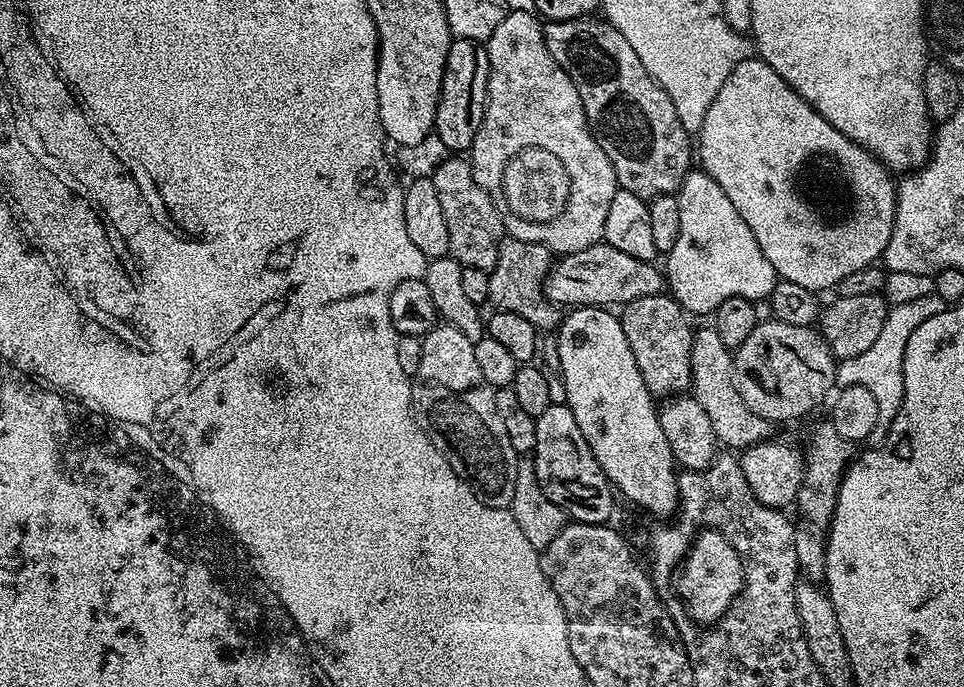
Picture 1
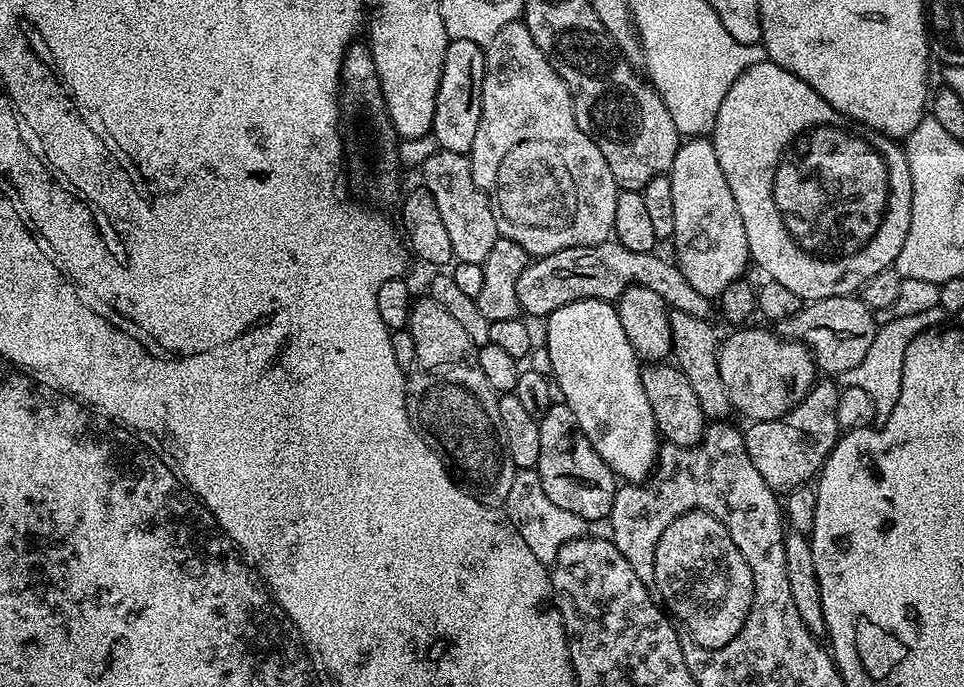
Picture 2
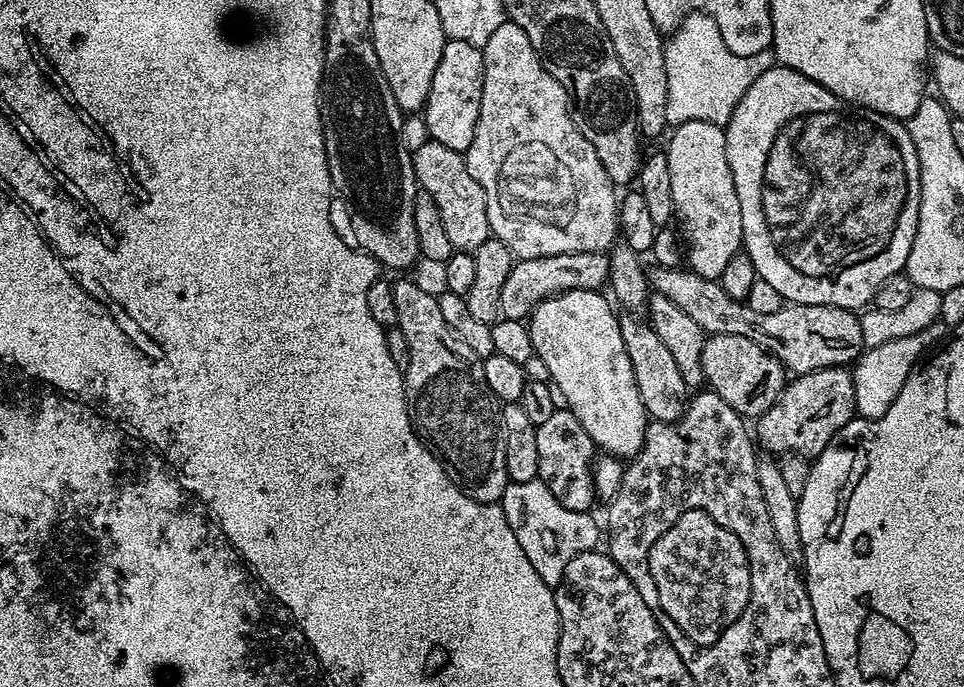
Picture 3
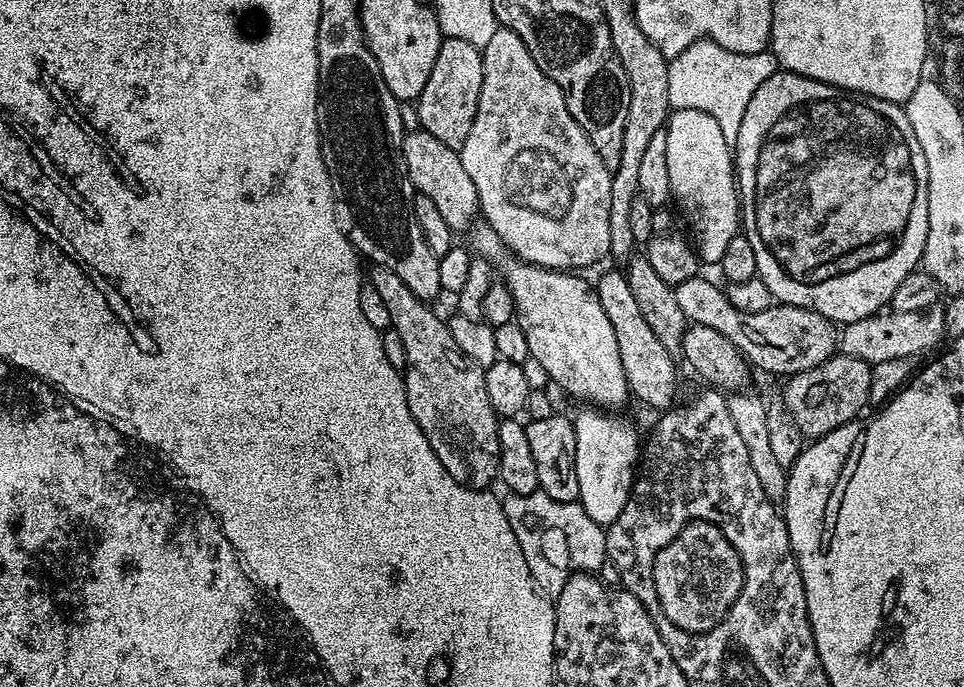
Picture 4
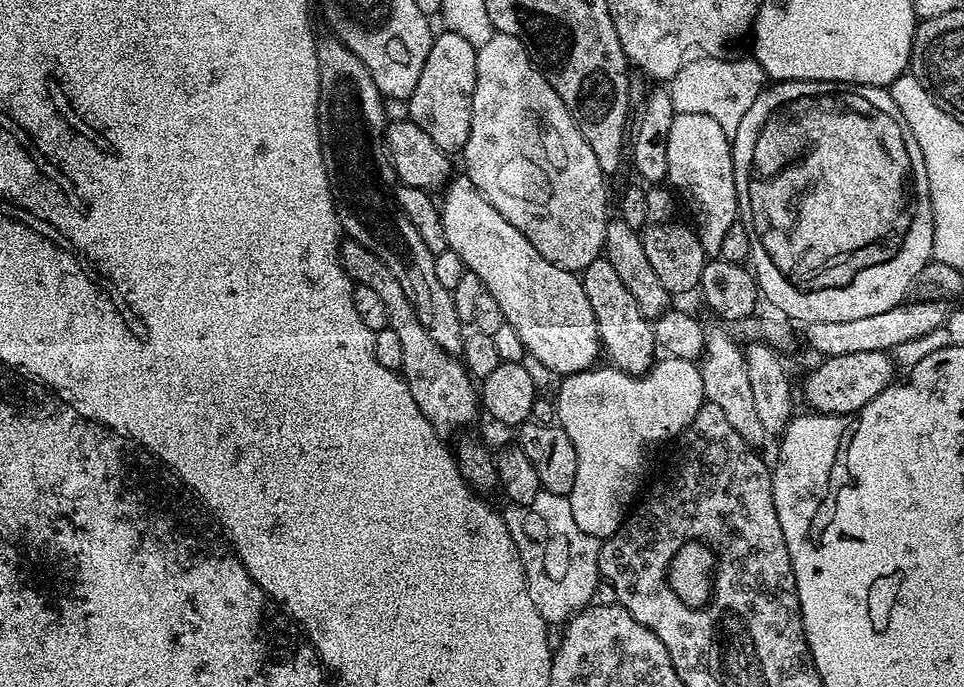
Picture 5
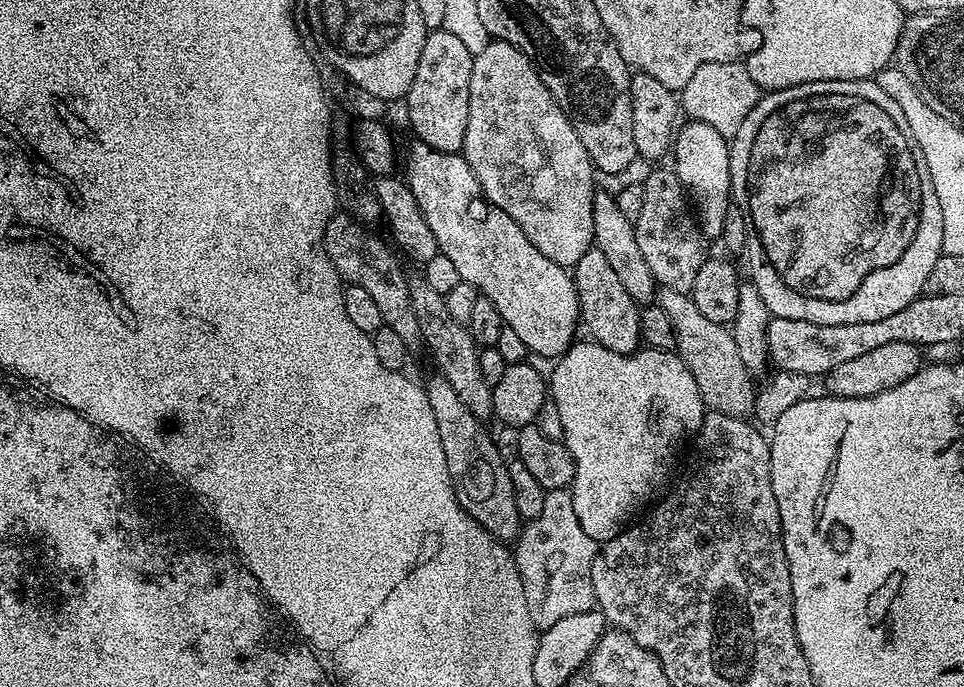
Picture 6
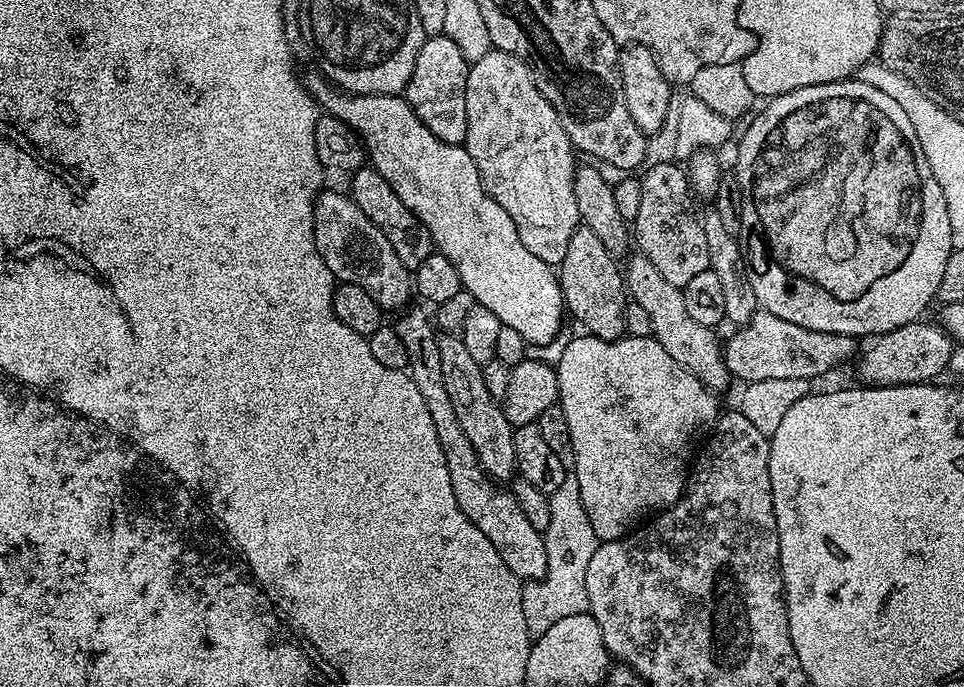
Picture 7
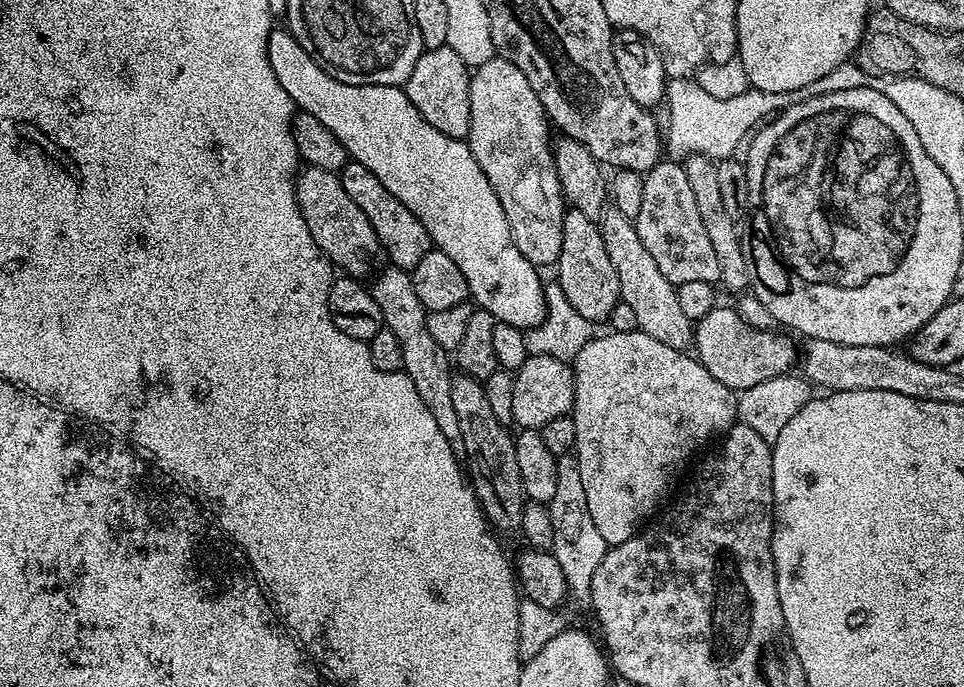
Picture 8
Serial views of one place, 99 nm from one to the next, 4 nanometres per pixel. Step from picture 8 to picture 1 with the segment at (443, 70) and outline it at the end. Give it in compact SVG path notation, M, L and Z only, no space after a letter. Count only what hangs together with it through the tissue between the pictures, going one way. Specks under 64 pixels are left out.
M453 39L440 87L434 134L442 138L449 153L464 154L471 149L474 134L482 126L484 103L488 100L488 49L481 41Z

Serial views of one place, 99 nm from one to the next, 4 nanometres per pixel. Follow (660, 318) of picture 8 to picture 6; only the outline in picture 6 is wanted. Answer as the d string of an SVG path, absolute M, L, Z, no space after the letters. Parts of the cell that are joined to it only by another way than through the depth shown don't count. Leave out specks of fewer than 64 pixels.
M660 288L658 303L670 320L672 332L676 336L675 351L690 370L690 374L694 374L694 382L698 382L705 409L747 417L753 411L756 392L754 384L752 388L753 377L738 355L738 346L734 346L731 331L725 325L710 322L710 318L706 318L706 314L702 314L702 310L694 306L691 295L687 292Z

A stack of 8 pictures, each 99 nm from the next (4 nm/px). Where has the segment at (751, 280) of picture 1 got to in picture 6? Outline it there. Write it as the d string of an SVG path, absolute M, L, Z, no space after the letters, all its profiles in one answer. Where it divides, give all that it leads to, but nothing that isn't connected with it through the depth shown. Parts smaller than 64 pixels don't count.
M688 120L679 125L674 137L674 147L670 152L674 171L682 182L691 207L694 209L696 222L700 225L700 233L705 238L722 237L722 226L726 226L726 210L730 206L732 191L728 149L726 137L718 134L714 126L706 126L706 122Z

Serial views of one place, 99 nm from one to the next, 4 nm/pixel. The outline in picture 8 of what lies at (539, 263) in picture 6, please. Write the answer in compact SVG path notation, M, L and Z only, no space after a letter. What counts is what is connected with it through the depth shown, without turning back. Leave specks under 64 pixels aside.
M273 27L268 36L268 57L274 70L274 78L290 94L293 105L306 114L314 114L338 142L347 150L349 157L357 160L414 218L426 226L433 245L446 258L450 258L462 270L466 278L468 295L479 307L485 308L496 321L525 330L536 328L544 318L544 284L538 273L537 265L522 258L522 250L514 246L514 238L510 234L510 222L506 222L506 210L502 210L502 202L498 202L498 194L494 194L494 186L486 178L482 166L472 157L464 140L455 140L442 130L434 130L422 114L418 114L418 106L410 102L410 98L400 86L378 86L377 84L343 84L338 78L330 78L302 46L292 37L287 27Z

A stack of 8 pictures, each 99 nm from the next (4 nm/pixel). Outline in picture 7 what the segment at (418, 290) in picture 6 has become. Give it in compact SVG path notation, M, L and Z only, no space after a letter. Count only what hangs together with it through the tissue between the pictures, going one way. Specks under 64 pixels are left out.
M440 334L436 337L438 355L442 361L442 379L446 382L446 394L450 394L450 406L454 406L454 414L462 425L466 438L470 438L470 446L474 446L474 454L478 454L484 472L497 482L511 481L517 475L514 458L514 425L506 418L501 401L495 400L486 390L486 382L482 379L482 365L474 362L474 357L466 350L466 346L456 334Z

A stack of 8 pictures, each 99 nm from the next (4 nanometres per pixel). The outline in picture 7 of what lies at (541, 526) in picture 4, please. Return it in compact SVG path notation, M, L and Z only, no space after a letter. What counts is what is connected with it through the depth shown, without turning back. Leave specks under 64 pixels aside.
M568 475L562 486L551 492L548 501L550 526L542 533L546 546L544 579L525 583L522 587L522 614L526 614L526 630L533 638L546 634L546 630L561 618L588 611L586 566L590 566L590 558L594 558L598 543L594 526L590 526L590 518L586 518L575 475Z

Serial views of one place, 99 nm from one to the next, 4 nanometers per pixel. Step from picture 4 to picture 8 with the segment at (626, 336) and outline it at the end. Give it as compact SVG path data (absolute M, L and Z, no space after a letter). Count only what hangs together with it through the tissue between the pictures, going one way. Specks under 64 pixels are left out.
M569 207L564 213L562 254L555 262L554 271L555 279L560 282L567 301L579 314L594 326L599 325L599 320L607 321L608 315L620 300L618 270L614 262L610 262L610 254L606 254L606 242L602 242L599 223L586 218L582 210Z

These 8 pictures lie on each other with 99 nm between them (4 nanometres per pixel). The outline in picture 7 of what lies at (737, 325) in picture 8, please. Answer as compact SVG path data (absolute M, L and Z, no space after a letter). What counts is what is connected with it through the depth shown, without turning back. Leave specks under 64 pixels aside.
M757 310L747 324L737 327L729 340L723 341L724 361L728 367L729 377L740 379L740 382L753 384L766 382L766 378L798 378L799 380L815 381L815 376L824 376L831 368L851 361L857 355L857 337L846 334L826 334L822 330L806 330L806 326L794 326L794 322L786 322L786 318L778 318L778 314L770 314Z

